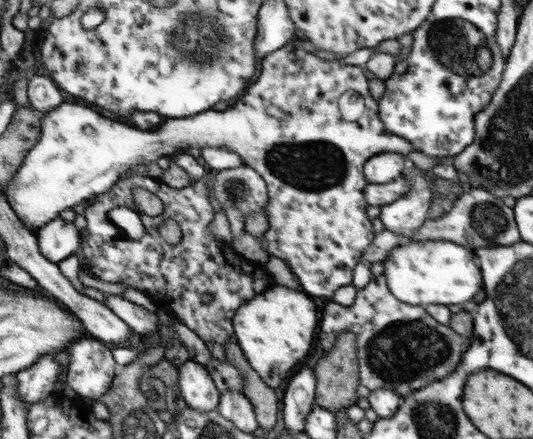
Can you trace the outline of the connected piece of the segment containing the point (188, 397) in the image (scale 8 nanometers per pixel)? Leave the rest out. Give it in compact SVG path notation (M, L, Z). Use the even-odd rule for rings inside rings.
M188 359L178 367L180 396L187 405L200 413L212 411L218 407L220 393L202 364Z

